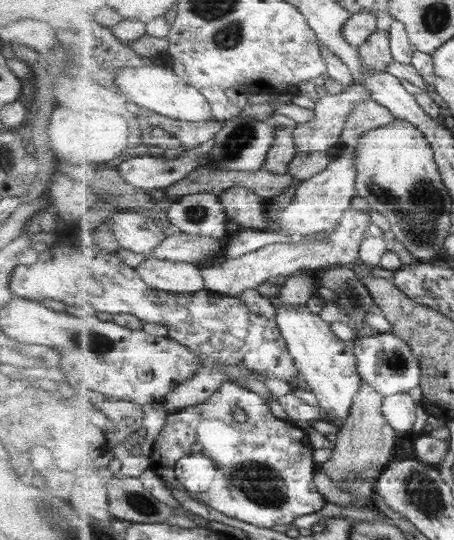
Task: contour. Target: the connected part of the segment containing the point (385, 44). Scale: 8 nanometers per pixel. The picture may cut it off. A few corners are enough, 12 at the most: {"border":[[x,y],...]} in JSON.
{"border":[[387,31],[358,48],[366,67],[386,71],[394,60]]}

